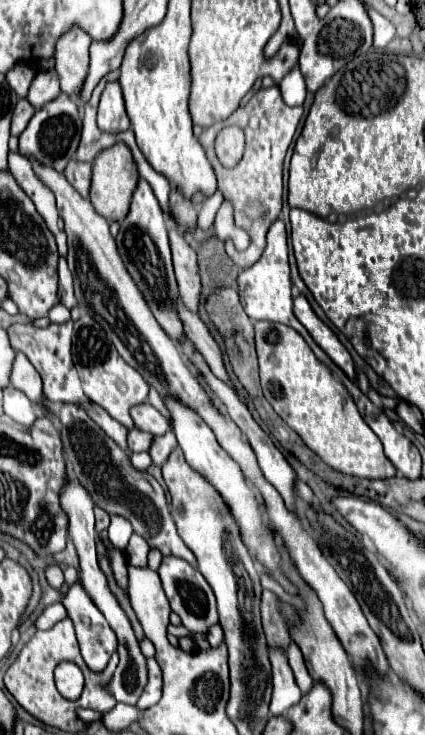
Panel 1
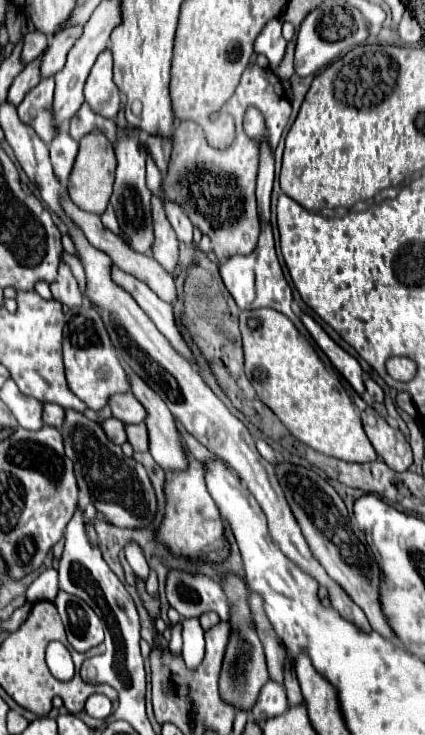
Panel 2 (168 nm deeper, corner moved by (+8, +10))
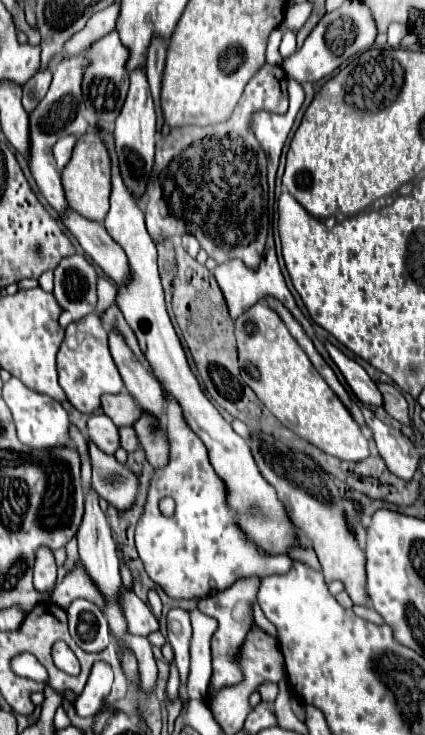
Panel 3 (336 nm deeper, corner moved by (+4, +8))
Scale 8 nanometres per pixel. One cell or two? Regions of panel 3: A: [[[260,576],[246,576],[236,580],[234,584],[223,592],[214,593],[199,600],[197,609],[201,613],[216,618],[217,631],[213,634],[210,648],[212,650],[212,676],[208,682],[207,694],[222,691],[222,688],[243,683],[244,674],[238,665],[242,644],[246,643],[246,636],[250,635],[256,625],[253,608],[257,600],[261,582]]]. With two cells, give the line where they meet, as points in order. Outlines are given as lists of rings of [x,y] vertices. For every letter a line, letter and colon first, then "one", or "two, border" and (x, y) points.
A: one

